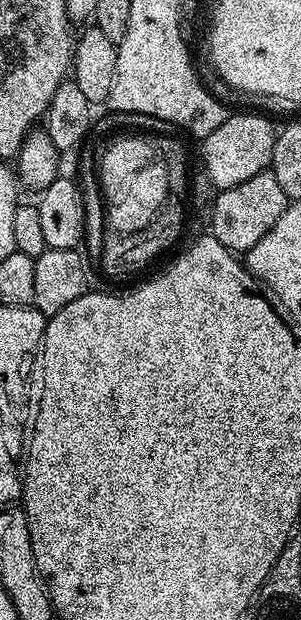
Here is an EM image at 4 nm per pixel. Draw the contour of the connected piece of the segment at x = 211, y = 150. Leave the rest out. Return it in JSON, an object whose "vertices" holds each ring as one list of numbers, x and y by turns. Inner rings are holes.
{"vertices":[[226,115,223,126,204,137,202,144,205,145,201,148,203,170,211,178,213,187,220,190,239,186,239,182,247,182,247,178,266,171,273,163,274,139,275,127,263,117]]}

